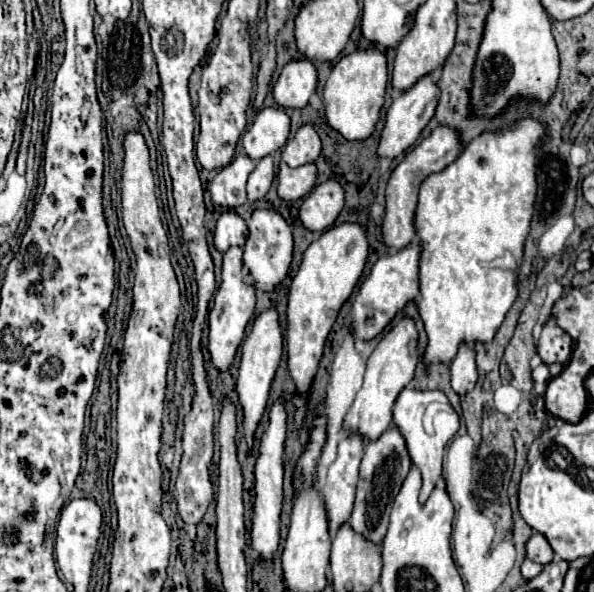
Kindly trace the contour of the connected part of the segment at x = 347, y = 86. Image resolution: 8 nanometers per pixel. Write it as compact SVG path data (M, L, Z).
M379 49L355 51L343 57L327 77L323 89L323 103L325 103L325 119L327 123L339 131L345 139L367 139L377 121L381 107L385 103L385 89L387 89L387 59Z

